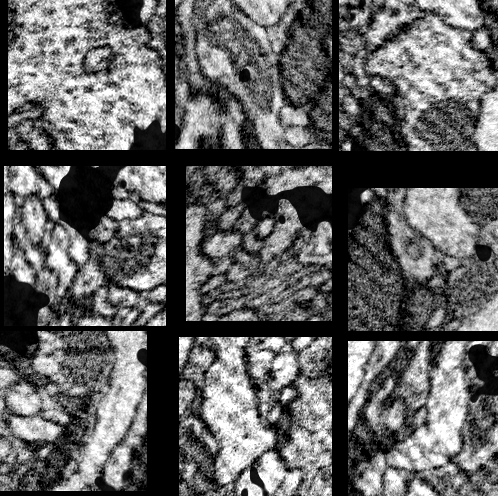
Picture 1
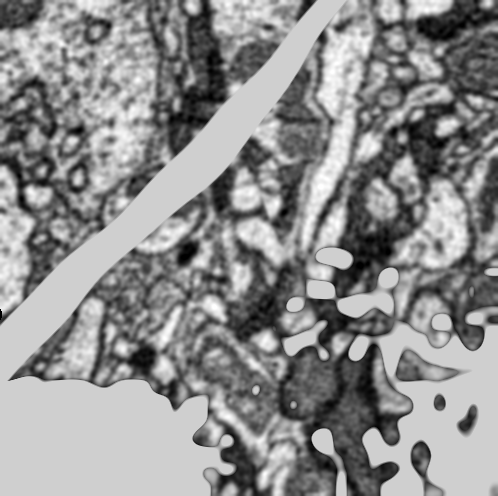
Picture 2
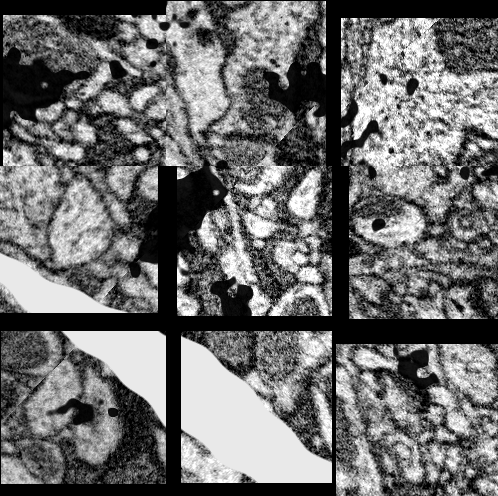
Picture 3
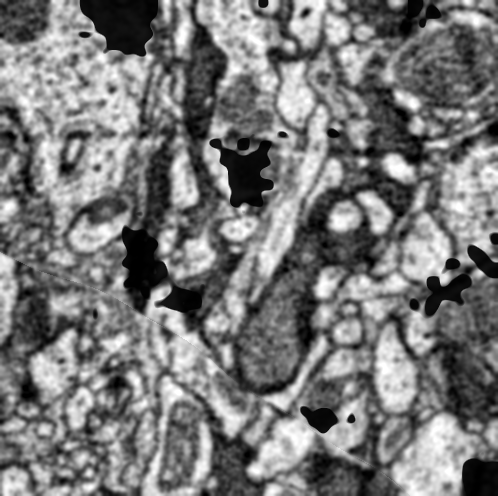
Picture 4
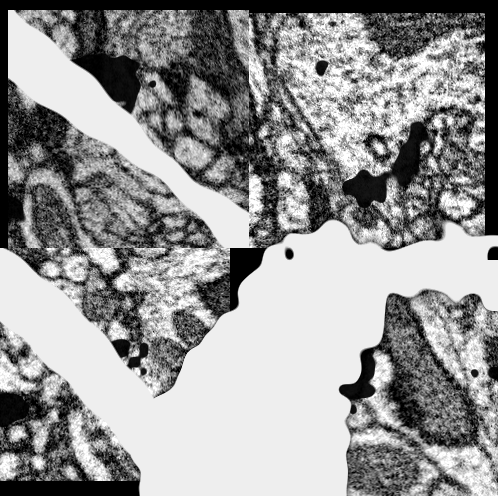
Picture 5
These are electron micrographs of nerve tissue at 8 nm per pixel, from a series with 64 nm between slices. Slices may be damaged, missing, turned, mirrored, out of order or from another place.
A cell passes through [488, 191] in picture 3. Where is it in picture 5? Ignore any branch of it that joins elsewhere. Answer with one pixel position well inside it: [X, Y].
[455, 205]

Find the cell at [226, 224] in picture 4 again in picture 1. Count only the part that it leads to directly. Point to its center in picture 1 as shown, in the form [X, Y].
[33, 429]

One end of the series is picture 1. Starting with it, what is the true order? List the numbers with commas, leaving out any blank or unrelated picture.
1, 2, 3, 4, 5

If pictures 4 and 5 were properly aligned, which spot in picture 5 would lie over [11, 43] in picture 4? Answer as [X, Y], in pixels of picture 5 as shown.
[422, 45]

